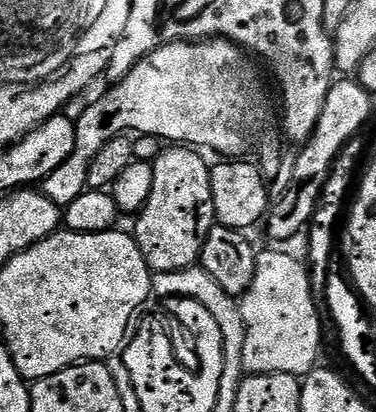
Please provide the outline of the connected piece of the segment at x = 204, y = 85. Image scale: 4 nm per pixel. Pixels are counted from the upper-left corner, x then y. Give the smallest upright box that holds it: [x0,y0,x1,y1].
[42,39,274,209]

